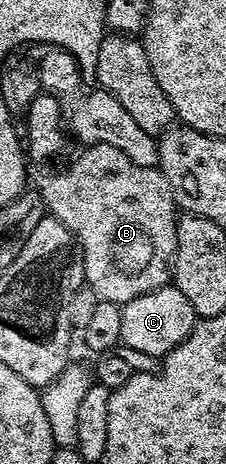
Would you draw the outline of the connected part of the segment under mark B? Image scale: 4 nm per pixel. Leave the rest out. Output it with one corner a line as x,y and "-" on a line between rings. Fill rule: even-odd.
97,144
84,147
82,154
66,168
62,174
53,174
45,183
39,187
42,202
45,203
46,211
52,217
58,218
59,221
68,228
69,231
77,238
77,245
81,248
81,254
84,256
84,272
86,285
90,286
96,292
97,297
104,302
115,302
117,305
124,305
130,302
135,296
145,295
149,291
153,291
157,287
164,286
170,279
170,270
172,267
174,252
177,250
177,222
179,214
177,205
174,200
171,186
167,182
167,178
163,176
158,167
143,166
135,164
125,152
119,151
109,144

